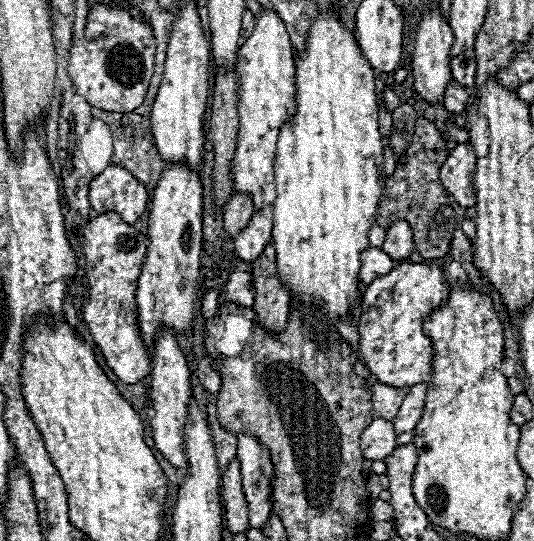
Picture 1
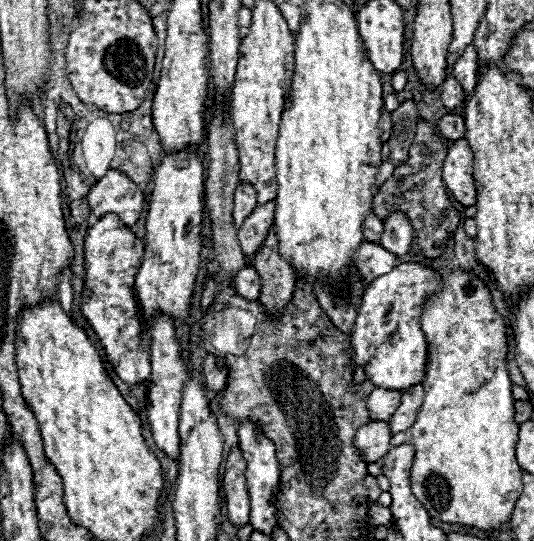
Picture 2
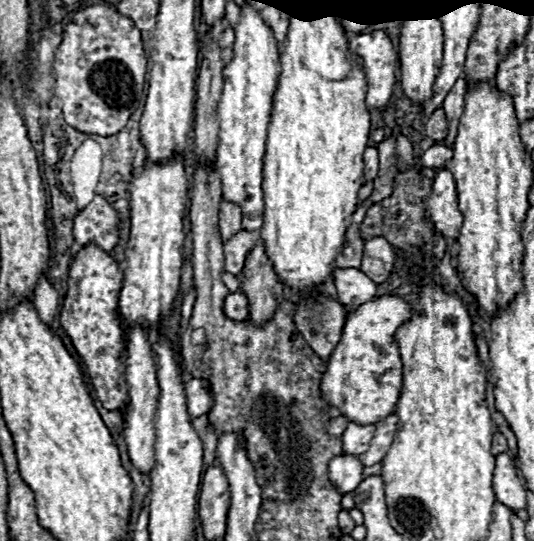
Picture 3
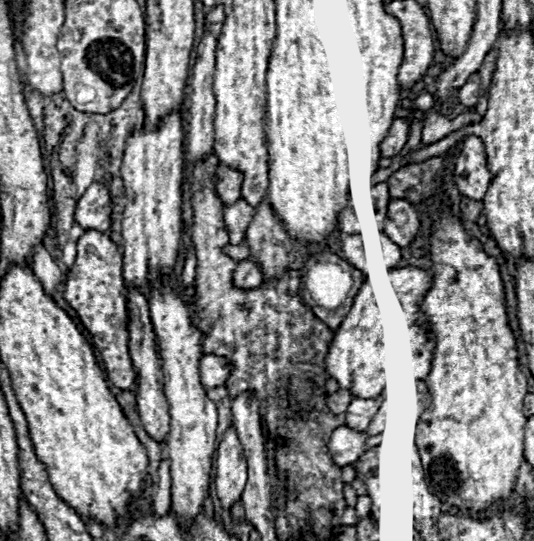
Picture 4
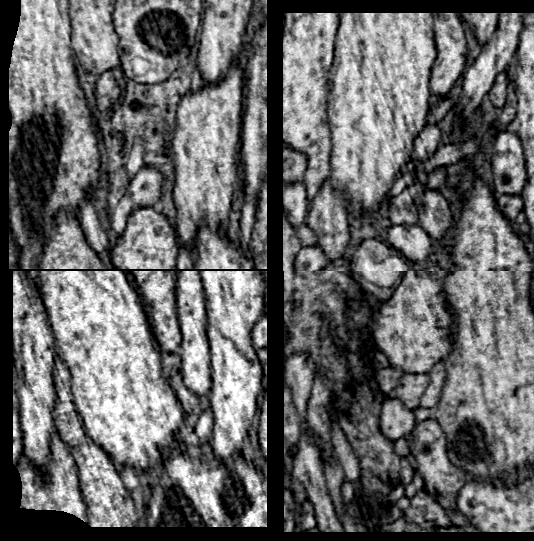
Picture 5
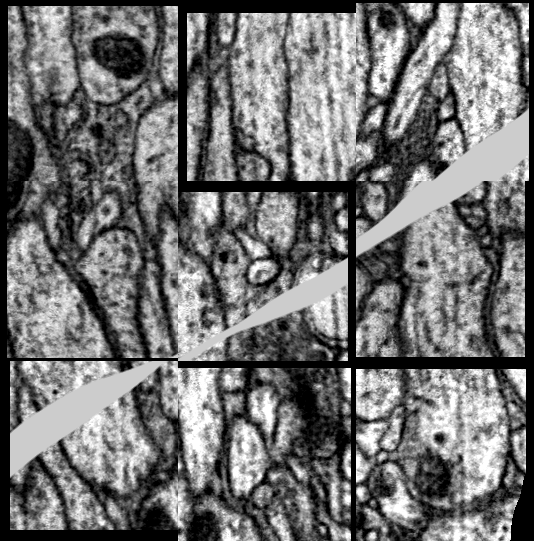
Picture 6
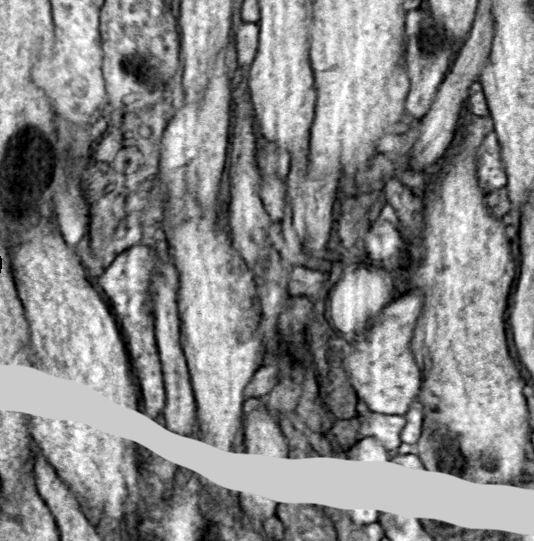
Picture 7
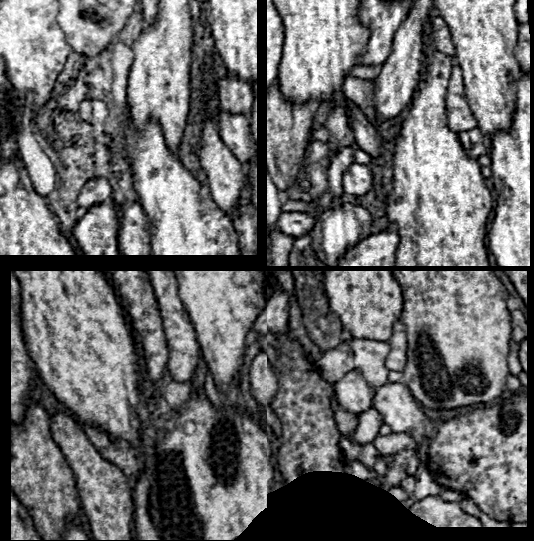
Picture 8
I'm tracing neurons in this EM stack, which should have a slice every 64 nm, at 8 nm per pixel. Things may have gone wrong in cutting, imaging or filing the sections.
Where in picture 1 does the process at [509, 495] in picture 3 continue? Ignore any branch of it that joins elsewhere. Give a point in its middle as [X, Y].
[533, 458]

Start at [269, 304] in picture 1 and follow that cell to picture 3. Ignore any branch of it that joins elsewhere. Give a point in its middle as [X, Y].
[259, 281]

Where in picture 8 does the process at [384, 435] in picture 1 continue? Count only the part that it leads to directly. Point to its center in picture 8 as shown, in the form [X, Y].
[355, 397]

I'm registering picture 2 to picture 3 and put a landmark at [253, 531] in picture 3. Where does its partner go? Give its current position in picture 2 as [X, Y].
[279, 504]

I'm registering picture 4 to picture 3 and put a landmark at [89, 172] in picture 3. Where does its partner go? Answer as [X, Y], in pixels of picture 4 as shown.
[89, 151]

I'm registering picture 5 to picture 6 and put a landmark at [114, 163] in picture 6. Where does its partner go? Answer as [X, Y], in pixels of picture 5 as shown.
[151, 139]

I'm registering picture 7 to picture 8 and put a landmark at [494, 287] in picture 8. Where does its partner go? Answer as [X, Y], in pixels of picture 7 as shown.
[512, 372]

